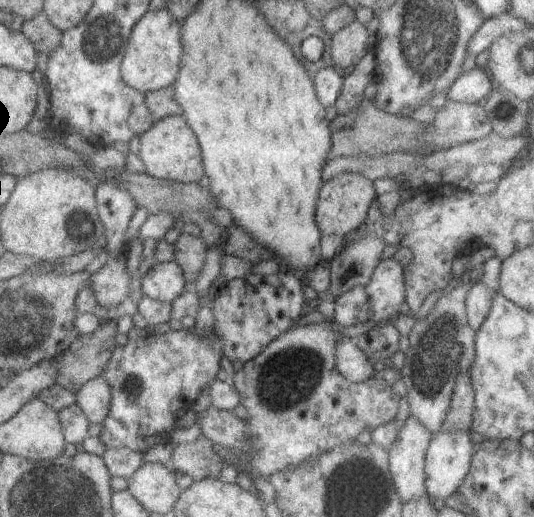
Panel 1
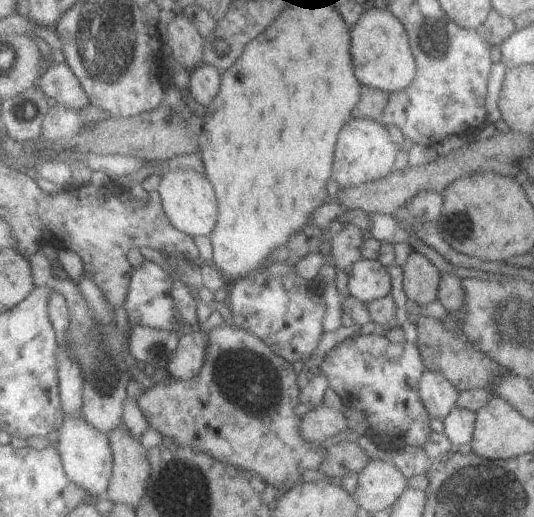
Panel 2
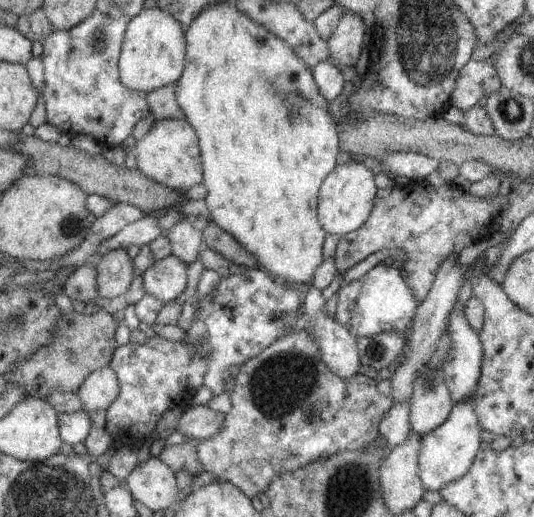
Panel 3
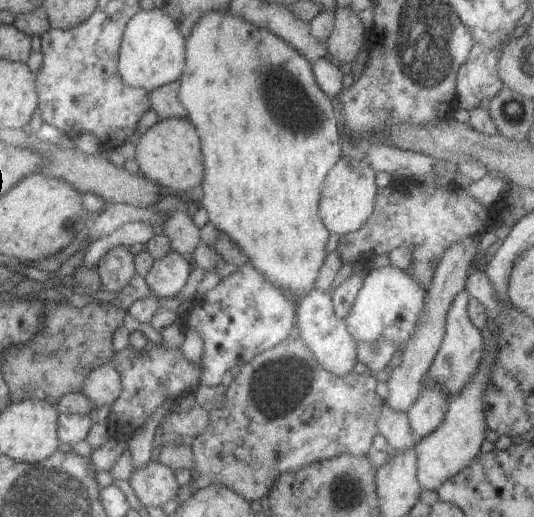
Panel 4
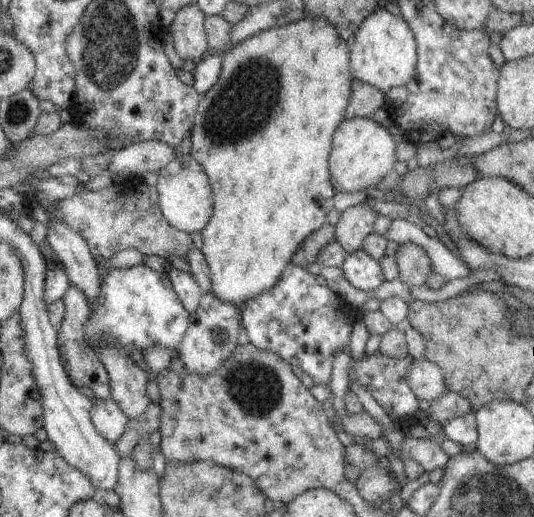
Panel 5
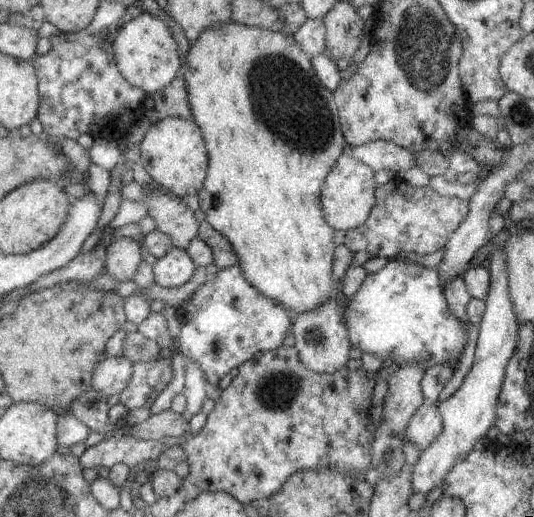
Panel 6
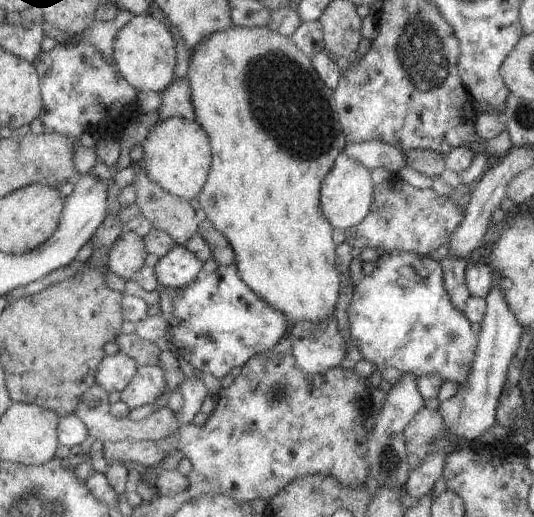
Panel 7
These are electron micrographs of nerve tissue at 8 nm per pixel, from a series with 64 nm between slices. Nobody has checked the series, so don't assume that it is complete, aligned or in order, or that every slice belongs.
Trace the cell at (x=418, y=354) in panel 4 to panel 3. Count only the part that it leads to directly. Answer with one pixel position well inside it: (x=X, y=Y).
(x=433, y=314)

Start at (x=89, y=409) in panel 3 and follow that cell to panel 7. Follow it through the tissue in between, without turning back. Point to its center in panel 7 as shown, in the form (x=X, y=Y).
(x=116, y=371)

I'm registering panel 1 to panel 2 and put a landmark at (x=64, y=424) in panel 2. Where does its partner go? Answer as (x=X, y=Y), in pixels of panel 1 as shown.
(x=469, y=424)

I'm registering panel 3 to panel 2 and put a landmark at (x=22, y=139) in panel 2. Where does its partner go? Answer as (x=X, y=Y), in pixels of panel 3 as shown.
(x=511, y=139)

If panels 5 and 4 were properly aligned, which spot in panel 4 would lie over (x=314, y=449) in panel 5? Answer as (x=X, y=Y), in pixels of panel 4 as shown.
(x=219, y=449)

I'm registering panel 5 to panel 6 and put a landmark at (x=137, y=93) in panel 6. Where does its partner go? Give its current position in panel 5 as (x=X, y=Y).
(x=396, y=93)

